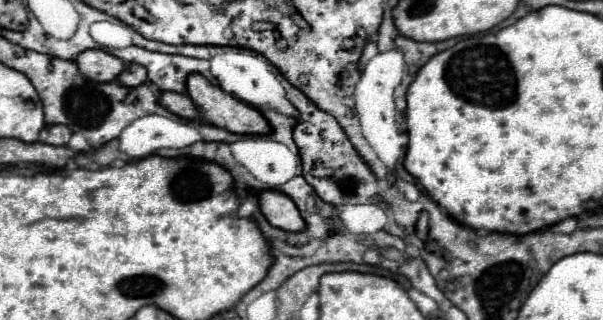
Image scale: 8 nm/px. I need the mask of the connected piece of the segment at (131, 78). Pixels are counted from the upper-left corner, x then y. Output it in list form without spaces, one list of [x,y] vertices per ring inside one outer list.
[[[130,63],[126,65],[126,69],[116,77],[116,81],[124,87],[138,87],[146,81],[146,69],[142,65],[136,65],[136,63]]]

